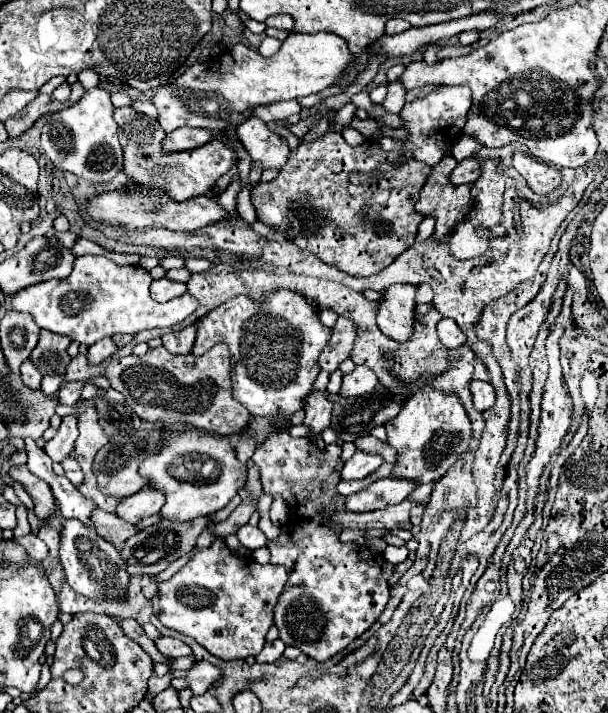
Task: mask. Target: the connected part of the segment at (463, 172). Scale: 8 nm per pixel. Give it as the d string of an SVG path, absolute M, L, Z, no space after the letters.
M470 157L470 159L464 159L456 165L456 169L450 173L450 181L454 185L462 185L462 183L474 183L480 175L480 163Z

